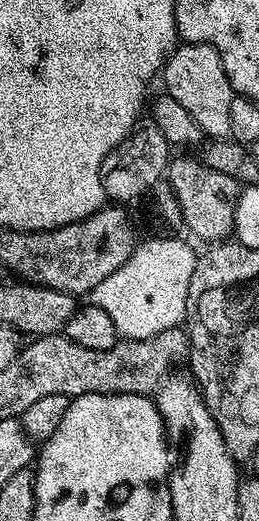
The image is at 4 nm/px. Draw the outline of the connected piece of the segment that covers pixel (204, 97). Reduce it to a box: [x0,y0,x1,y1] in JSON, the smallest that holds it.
[160,43,236,137]

